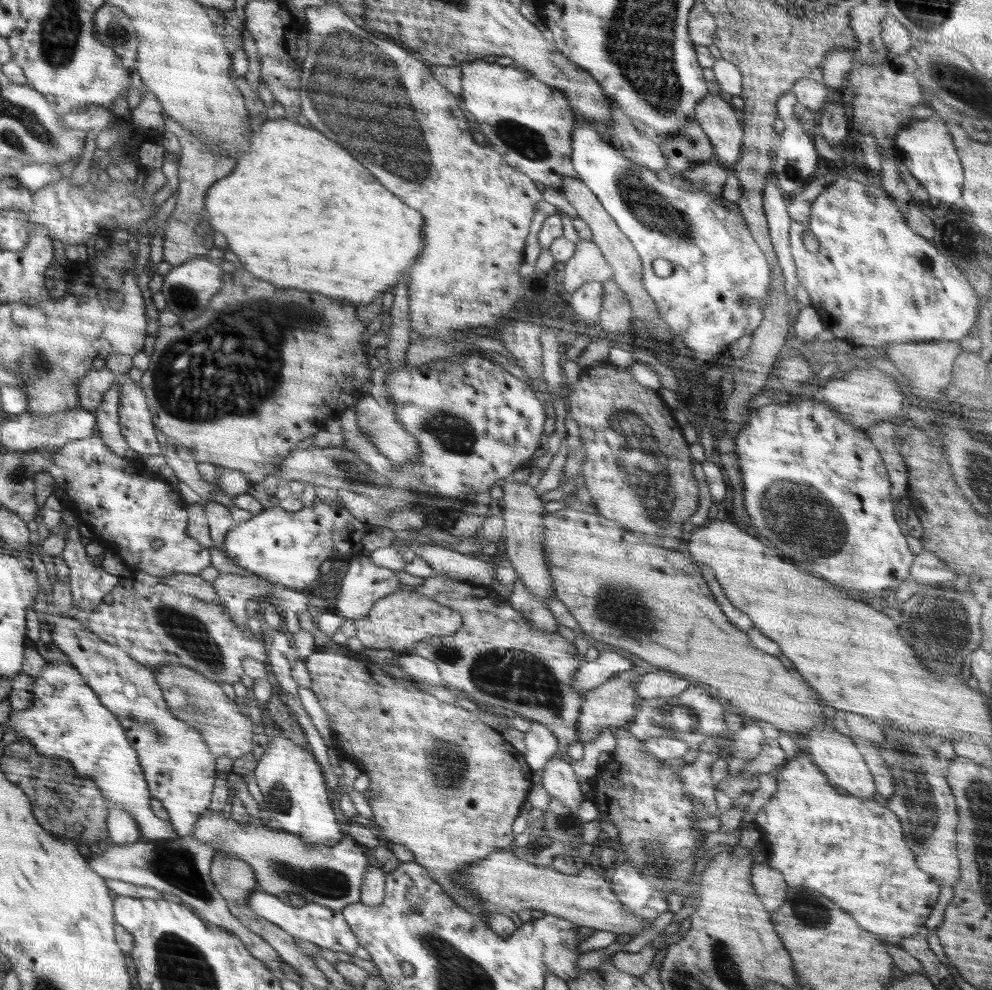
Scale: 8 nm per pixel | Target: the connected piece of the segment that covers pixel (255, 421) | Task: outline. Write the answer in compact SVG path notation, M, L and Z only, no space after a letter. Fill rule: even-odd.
M236 269L236 272L224 273L223 274L223 283L220 287L220 290L216 292L214 296L208 301L207 307L205 311L200 314L196 318L196 320L182 320L180 319L178 324L172 327L161 327L159 333L157 334L157 339L155 342L154 352L149 357L149 365L148 368L143 371L143 375L140 381L141 387L145 390L145 395L147 398L149 411L152 413L152 422L155 426L156 430L160 430L162 434L165 434L167 438L172 438L185 448L190 450L190 454L192 454L192 458L198 462L209 462L219 469L236 469L240 472L244 473L244 476L251 482L262 483L265 480L266 476L268 476L272 472L277 472L277 468L279 468L280 463L283 459L290 454L290 451L296 447L297 442L302 442L302 440L306 440L308 436L315 436L317 432L324 431L327 426L328 421L338 419L341 414L351 406L355 406L355 404L364 396L368 395L371 387L371 366L370 363L371 358L369 357L368 351L368 343L364 342L362 338L364 331L366 330L366 326L368 325L366 322L360 322L357 315L357 307L352 306L352 304L348 304L346 300L344 300L344 306L338 306L338 302L336 300L326 300L326 296L320 296L320 294L316 294L316 292L300 292L300 290L280 290L280 288L274 288L272 284L268 284L268 282L264 282L264 280L258 280L256 276L252 276L250 272L244 272L244 270ZM186 358L200 358L200 368L194 368L194 362L186 362Z

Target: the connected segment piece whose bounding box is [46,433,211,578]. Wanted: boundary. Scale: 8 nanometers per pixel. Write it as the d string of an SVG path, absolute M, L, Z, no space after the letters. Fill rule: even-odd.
M95 433L91 434L88 438L73 440L69 446L60 447L53 451L53 463L47 468L48 472L55 480L55 490L59 494L60 499L68 504L68 507L77 516L77 519L91 527L91 532L100 534L105 541L105 545L108 549L116 553L126 566L134 573L137 571L144 571L152 576L158 576L158 578L166 578L170 575L198 575L200 571L204 571L211 566L210 552L206 548L202 548L196 539L188 536L188 504L182 499L178 489L170 483L167 483L161 475L145 474L143 471L132 472L132 466L128 466L128 459L120 456L119 454L112 452L110 445L104 443L102 437L97 436ZM154 540L161 540L163 542L162 547L158 550L152 548L152 542Z

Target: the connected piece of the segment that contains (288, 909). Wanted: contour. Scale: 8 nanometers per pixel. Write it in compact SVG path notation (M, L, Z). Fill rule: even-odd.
M258 886L252 889L246 905L262 918L284 929L284 932L287 932L293 938L307 940L308 942L318 944L320 947L329 948L334 952L346 952L350 955L354 955L356 948L359 946L356 936L350 930L341 911L326 908L322 904L310 902L298 908L297 906L292 906L282 897L264 892Z

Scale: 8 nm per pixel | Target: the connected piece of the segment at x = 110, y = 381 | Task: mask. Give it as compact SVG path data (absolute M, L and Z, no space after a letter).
M106 367L100 370L93 368L79 384L79 403L84 409L96 409L118 378Z

